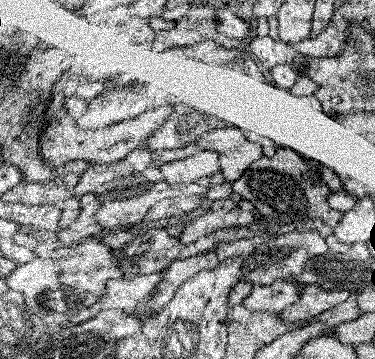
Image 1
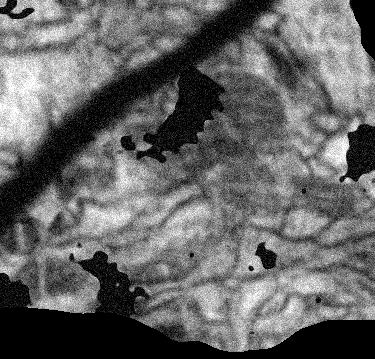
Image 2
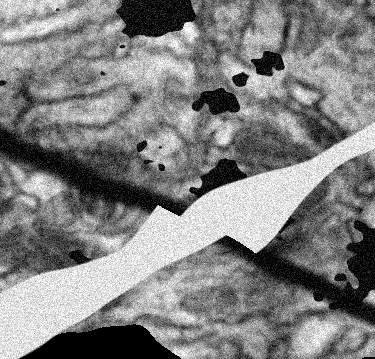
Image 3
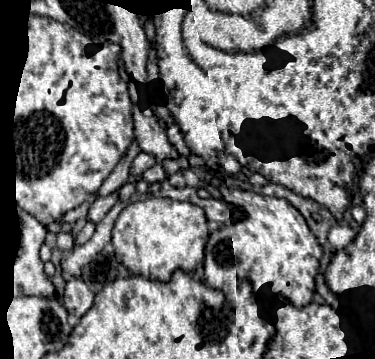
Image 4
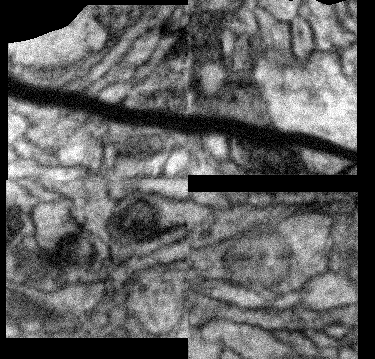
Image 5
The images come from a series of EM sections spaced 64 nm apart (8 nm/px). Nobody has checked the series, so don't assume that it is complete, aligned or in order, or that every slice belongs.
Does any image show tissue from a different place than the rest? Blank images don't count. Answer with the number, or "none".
4

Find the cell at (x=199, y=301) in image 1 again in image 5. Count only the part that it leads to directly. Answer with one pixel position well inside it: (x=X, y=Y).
(x=158, y=296)

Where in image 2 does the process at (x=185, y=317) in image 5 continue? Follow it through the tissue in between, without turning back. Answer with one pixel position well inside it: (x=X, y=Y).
(x=211, y=299)

